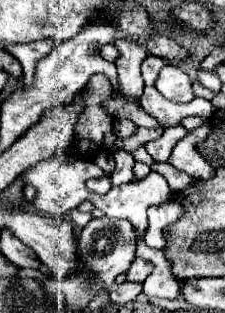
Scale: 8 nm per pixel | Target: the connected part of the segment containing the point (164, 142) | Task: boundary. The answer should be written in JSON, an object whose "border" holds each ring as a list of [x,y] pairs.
{"border":[[[179,125],[175,129],[165,129],[163,135],[155,141],[149,141],[145,147],[147,147],[147,153],[153,157],[153,161],[167,161],[171,157],[171,151],[173,147],[187,135],[187,131]]]}

